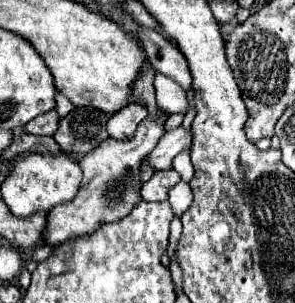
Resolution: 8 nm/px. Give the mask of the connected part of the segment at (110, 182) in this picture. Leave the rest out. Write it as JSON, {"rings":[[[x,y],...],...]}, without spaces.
{"rings":[[[158,109],[156,115],[148,115],[136,129],[134,137],[128,139],[128,141],[118,141],[118,139],[112,139],[108,137],[106,143],[100,143],[94,151],[90,151],[88,155],[84,155],[80,159],[80,167],[82,167],[82,173],[84,173],[84,179],[82,179],[82,185],[80,185],[80,191],[78,191],[78,197],[70,203],[64,203],[62,207],[54,207],[54,211],[50,213],[50,235],[46,235],[46,243],[48,245],[58,245],[58,243],[64,243],[72,237],[86,237],[90,231],[96,231],[102,223],[108,223],[108,221],[114,221],[114,219],[122,219],[122,215],[128,215],[134,207],[134,203],[138,203],[142,197],[138,195],[140,191],[140,181],[138,181],[138,173],[140,173],[140,165],[142,165],[142,159],[158,145],[160,137],[164,135],[164,125],[166,125],[166,119],[170,117],[170,113]]]}

